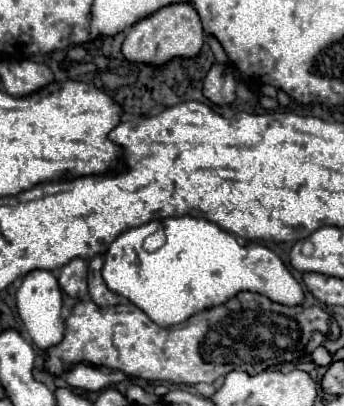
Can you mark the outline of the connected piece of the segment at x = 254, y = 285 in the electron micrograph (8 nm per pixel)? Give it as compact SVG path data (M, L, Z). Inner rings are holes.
M190 215L168 217L164 227L155 219L124 231L104 255L102 277L110 291L132 301L162 327L184 323L198 311L220 305L240 291L260 293L288 307L304 303L302 287L274 251L256 242L242 247L232 233L208 219Z

